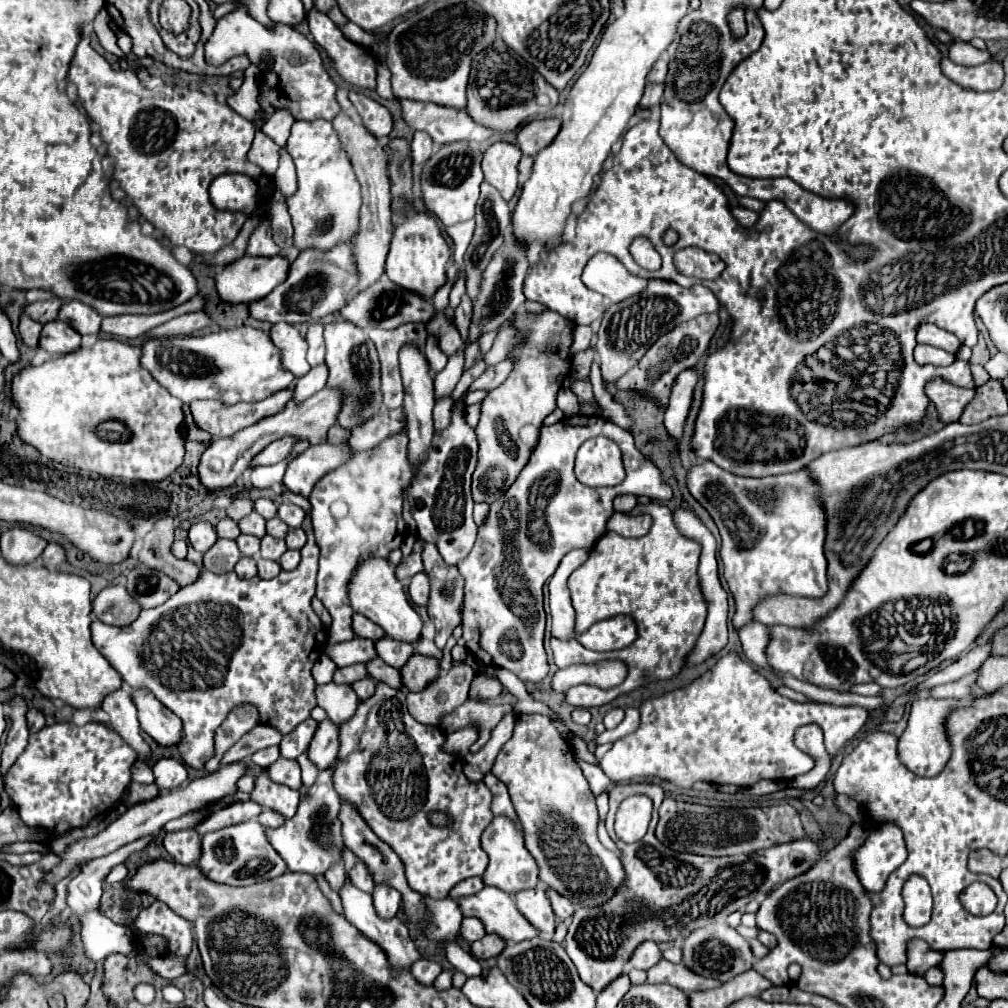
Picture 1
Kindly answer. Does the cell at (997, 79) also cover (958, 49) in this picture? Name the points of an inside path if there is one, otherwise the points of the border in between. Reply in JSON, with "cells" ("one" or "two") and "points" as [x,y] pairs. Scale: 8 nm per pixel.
{"cells":"two","points":[[948,57],[953,63],[964,66],[981,65],[981,63],[987,63],[987,61],[994,58]]}

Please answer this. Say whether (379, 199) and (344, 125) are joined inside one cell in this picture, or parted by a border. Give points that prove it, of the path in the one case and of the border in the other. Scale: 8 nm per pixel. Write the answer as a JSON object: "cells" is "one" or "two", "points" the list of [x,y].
{"cells":"one","points":[[380,198]]}

